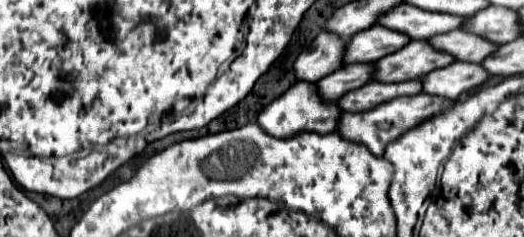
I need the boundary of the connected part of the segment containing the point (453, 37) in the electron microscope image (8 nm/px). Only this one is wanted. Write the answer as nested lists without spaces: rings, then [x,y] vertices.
[[[452,30],[448,34],[440,34],[430,38],[430,44],[442,52],[456,56],[456,60],[466,62],[482,62],[482,58],[492,56],[500,46],[496,42],[488,42],[478,34],[468,34],[464,30]]]

